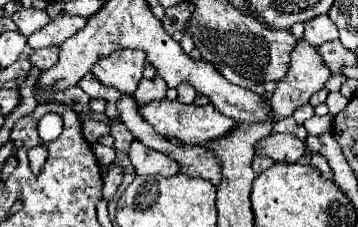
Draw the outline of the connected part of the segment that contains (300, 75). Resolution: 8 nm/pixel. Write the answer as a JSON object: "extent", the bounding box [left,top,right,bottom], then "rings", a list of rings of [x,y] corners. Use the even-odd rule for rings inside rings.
{"extent":[270,39,330,121],"rings":[[[302,39],[298,41],[290,59],[292,61],[288,75],[278,83],[276,91],[270,97],[270,107],[276,121],[292,117],[292,113],[298,107],[306,105],[308,99],[318,93],[330,77],[328,67],[318,55],[318,49]]]}

